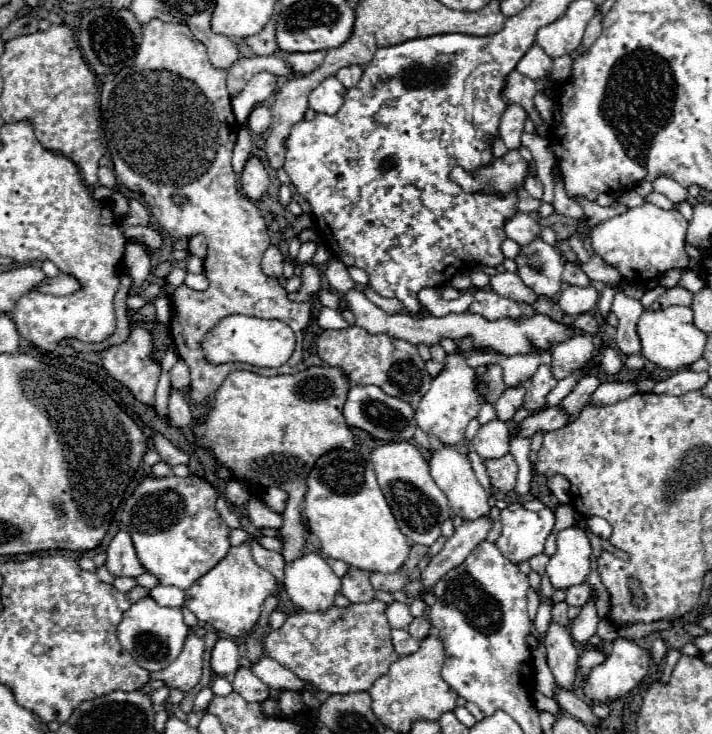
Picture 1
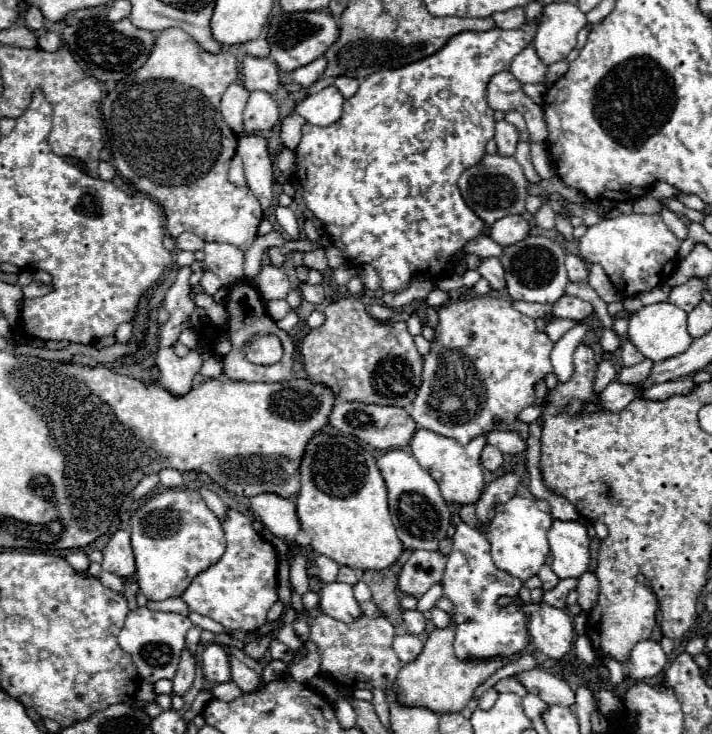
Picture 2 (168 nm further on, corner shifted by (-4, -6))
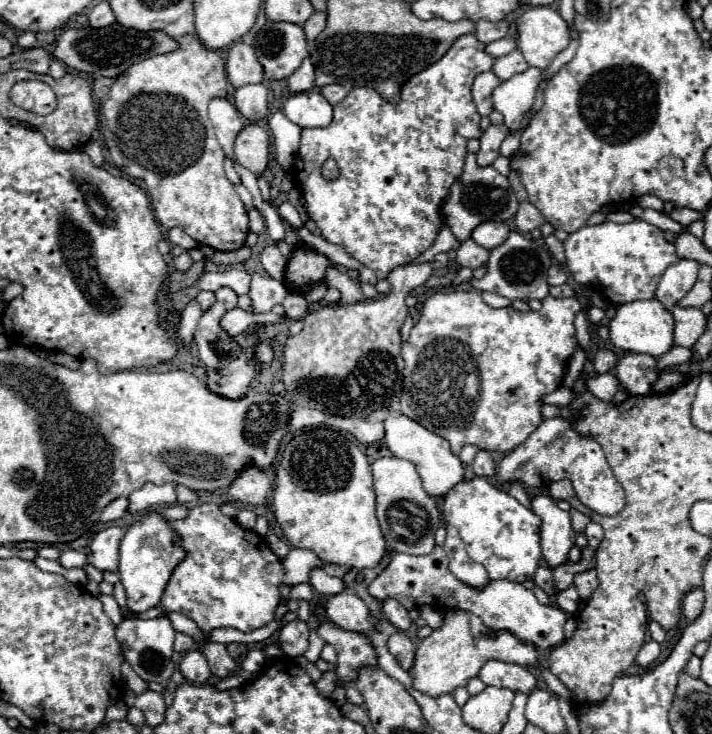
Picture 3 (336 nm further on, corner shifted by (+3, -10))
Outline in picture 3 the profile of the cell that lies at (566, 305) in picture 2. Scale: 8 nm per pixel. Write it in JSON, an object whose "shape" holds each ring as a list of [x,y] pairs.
{"shape":[[[474,290],[428,296],[422,304],[420,320],[410,332],[410,340],[402,344],[402,358],[406,362],[400,400],[402,414],[446,438],[454,454],[460,454],[466,444],[476,444],[490,452],[512,452],[540,426],[540,398],[562,384],[568,356],[578,344],[574,318],[580,310],[578,298],[548,296],[542,300],[540,312],[518,312],[514,308],[490,308]]]}

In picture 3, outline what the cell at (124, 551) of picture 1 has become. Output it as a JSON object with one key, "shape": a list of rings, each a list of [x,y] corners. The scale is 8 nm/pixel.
{"shape":[[[110,526],[98,532],[90,544],[90,564],[100,572],[116,572],[118,570],[118,546],[124,536],[124,530]]]}

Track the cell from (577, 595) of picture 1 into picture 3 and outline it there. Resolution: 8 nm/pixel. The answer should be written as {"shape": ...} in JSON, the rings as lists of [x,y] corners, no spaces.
{"shape":[[[588,570],[588,572],[576,574],[576,576],[574,576],[574,586],[576,586],[576,590],[578,590],[578,596],[580,596],[582,600],[588,600],[590,594],[598,588],[596,572],[594,572],[594,570]]]}

